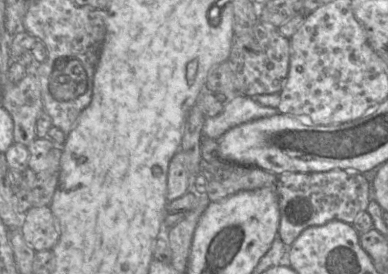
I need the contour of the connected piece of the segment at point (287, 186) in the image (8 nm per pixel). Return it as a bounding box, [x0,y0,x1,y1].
[275,171,371,247]

